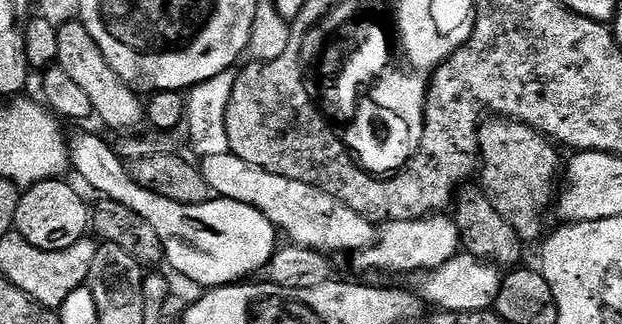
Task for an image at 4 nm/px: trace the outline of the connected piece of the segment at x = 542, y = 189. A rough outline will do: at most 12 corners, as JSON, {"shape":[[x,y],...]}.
{"shape":[[510,118],[479,125],[481,191],[530,244],[561,176],[556,145]]}

